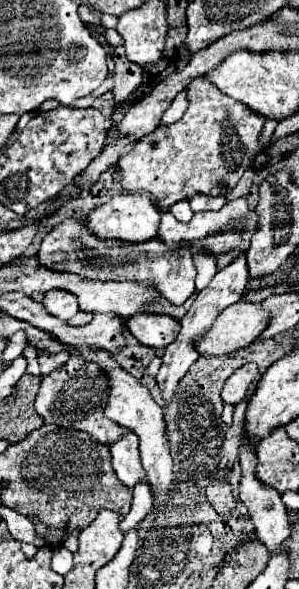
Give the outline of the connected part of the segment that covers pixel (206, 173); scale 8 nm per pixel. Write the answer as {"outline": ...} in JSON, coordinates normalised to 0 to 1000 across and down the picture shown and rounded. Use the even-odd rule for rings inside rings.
{"outline":[[[679,129],[639,139],[639,146],[625,149],[625,166],[632,166],[632,180],[605,204],[565,214],[525,214],[505,228],[478,231],[445,255],[411,261],[391,275],[405,292],[405,316],[445,329],[452,326],[492,329],[532,357],[559,357],[585,343],[632,340],[652,329],[759,333],[786,319],[813,292],[839,282],[839,272],[886,251],[866,244],[886,204],[853,190],[839,190],[806,173],[726,153],[726,146],[706,146],[706,139],[686,139]]]}

